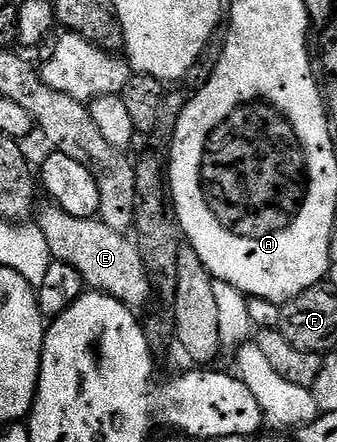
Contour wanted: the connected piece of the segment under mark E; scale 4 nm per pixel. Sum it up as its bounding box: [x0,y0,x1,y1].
[37,202,153,310]

